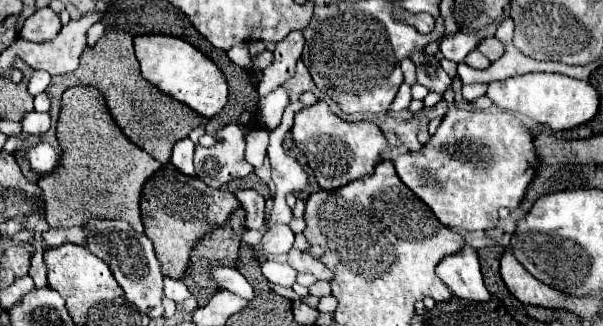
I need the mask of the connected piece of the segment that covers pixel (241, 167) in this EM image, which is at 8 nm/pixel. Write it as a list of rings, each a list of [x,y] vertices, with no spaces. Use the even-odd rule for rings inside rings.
[[[231,123],[218,131],[218,141],[214,147],[206,149],[196,145],[194,167],[196,177],[202,179],[208,187],[222,187],[232,179],[246,177],[254,167],[244,159],[245,136],[238,125]]]

